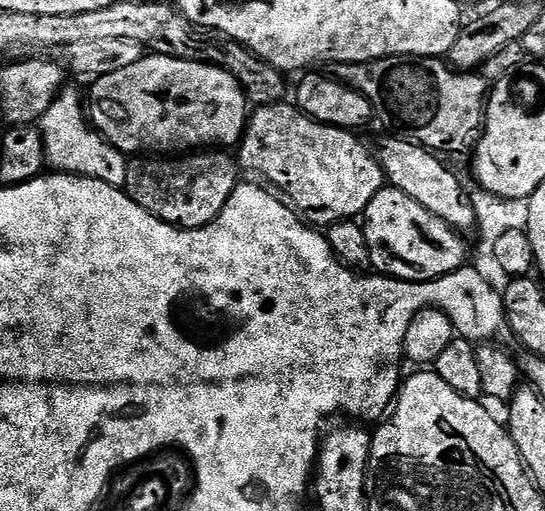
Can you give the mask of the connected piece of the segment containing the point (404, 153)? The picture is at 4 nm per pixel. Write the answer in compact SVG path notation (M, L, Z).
M385 134L378 142L377 148L376 158L385 172L386 181L392 187L415 198L421 206L431 210L436 217L442 218L458 234L466 234L465 232L477 228L470 193L464 190L456 174L440 161L442 159L435 152L396 134Z

